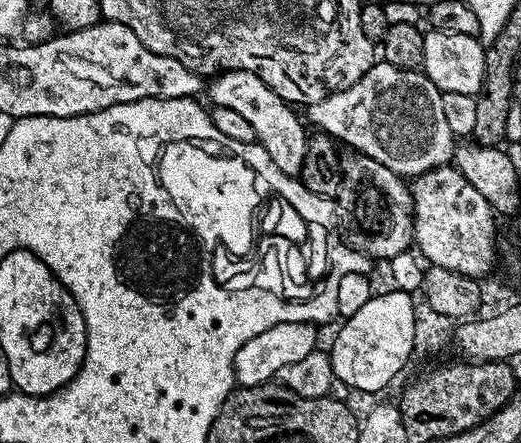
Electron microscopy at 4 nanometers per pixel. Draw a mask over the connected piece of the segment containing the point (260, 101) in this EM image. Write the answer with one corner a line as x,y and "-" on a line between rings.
227,70
218,73
210,82
213,82
207,86
210,103
239,112
239,116
243,116
247,124
255,128
257,142
268,152
271,160
275,160
279,169
290,176
300,175
309,139
305,130
306,123
297,119
293,111
296,109
280,98
262,78
255,76
255,72

